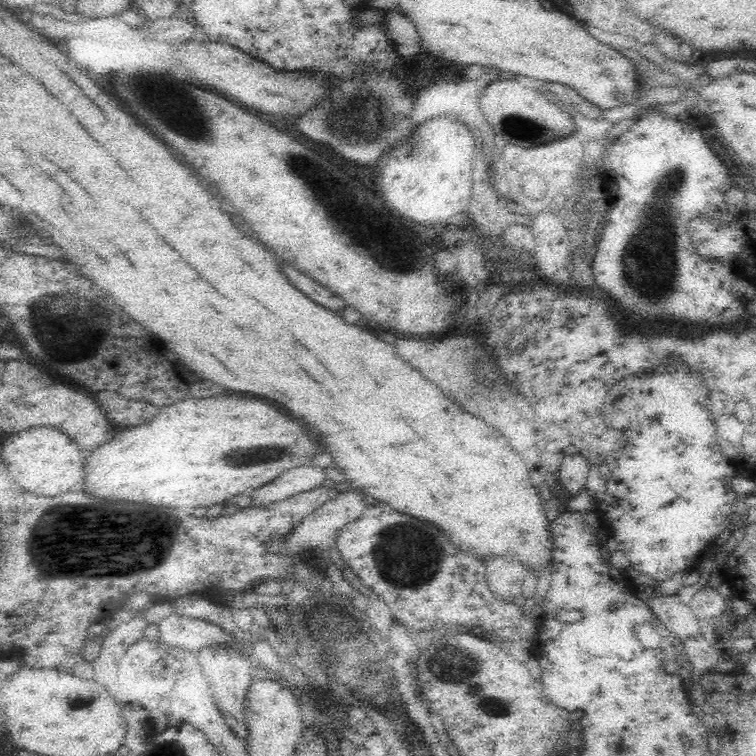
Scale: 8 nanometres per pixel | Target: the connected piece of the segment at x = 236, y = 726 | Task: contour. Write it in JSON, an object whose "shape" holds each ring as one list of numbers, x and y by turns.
{"shape":[[235,648,204,649,196,655,195,665,205,676,226,725,245,742,248,736,245,720,246,690,256,675,251,668,250,659,241,654,241,650,235,650]]}

